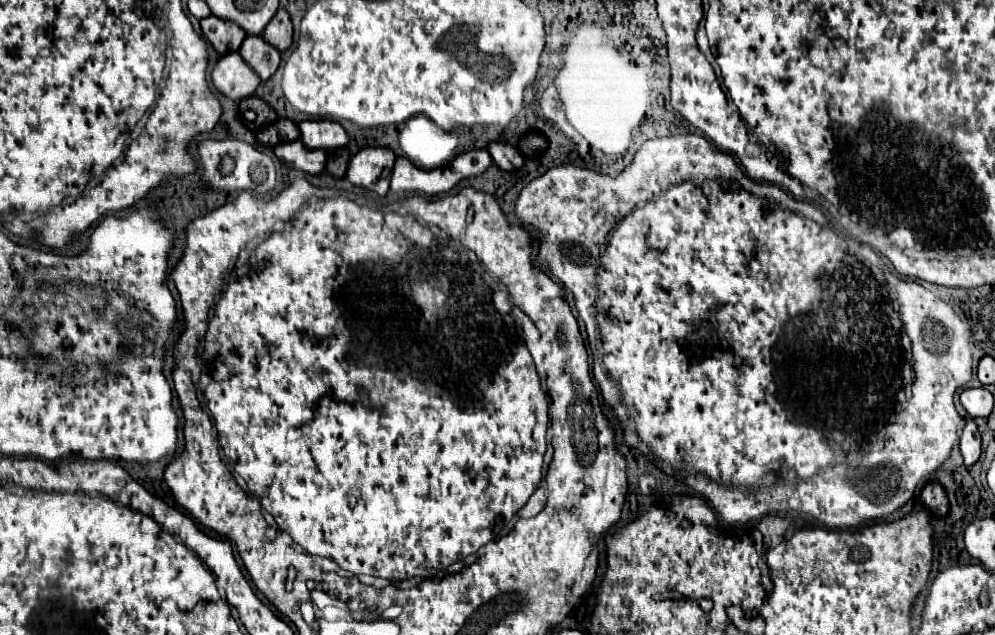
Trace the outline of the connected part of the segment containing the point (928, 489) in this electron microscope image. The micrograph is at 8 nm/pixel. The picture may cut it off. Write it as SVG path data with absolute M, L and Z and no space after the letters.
M929 482L921 490L921 500L923 500L923 504L929 508L929 512L933 516L945 516L949 512L947 494L945 494L945 490L943 490L943 486L939 482Z

